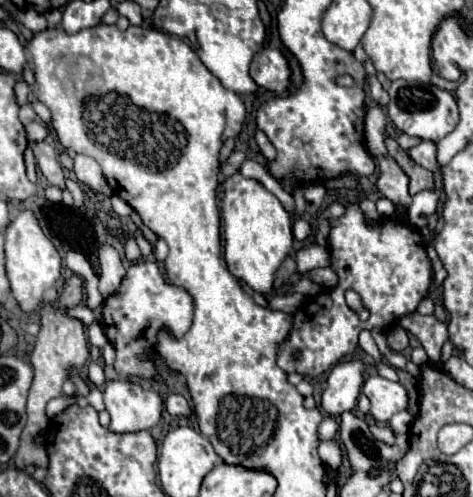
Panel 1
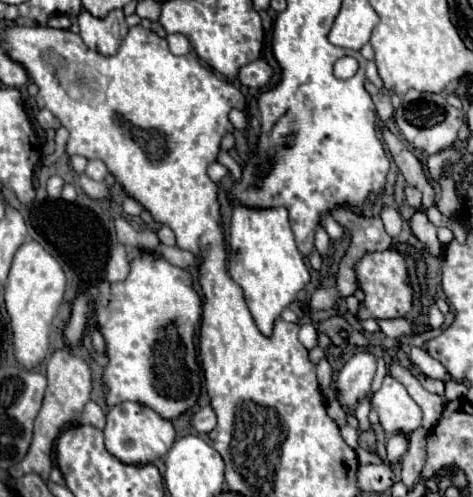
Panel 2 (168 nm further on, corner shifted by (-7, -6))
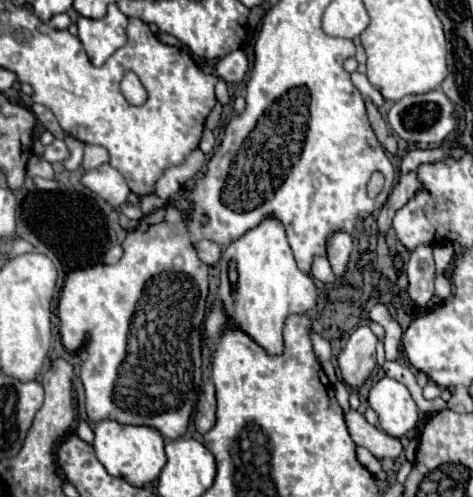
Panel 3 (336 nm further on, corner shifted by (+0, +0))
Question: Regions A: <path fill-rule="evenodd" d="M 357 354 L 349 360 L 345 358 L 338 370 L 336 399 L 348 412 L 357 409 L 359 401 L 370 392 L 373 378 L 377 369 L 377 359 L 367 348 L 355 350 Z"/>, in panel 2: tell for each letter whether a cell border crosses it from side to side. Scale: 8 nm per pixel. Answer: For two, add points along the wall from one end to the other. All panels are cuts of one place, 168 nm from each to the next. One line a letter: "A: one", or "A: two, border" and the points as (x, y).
A: one

